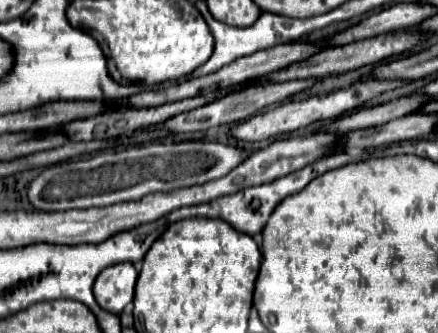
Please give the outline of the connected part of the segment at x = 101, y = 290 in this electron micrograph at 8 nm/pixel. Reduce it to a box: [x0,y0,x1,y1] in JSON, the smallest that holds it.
[93,263,137,315]

